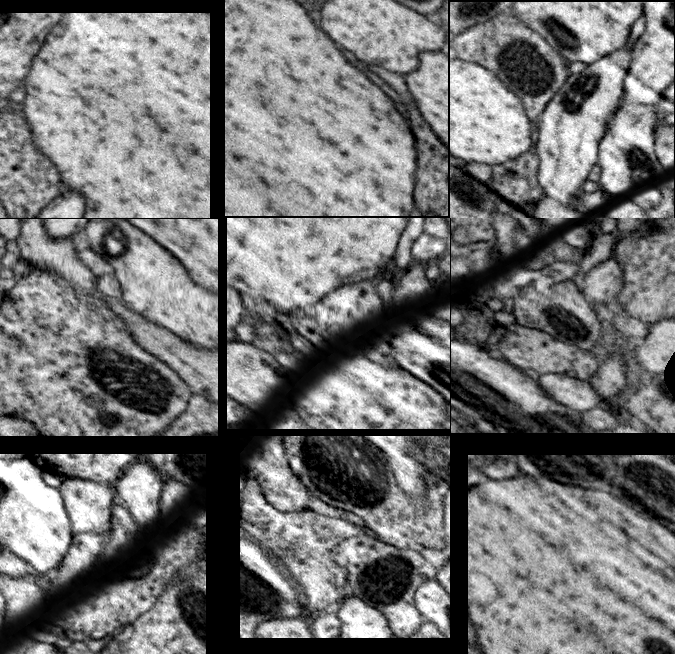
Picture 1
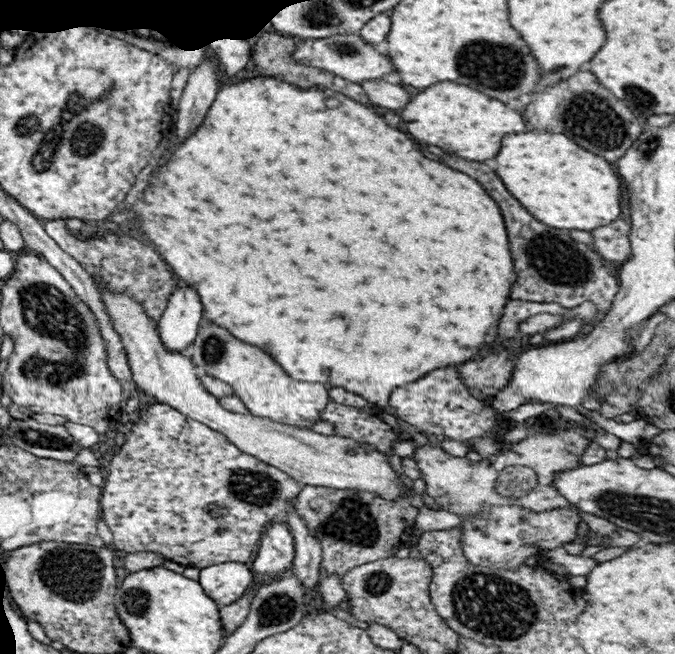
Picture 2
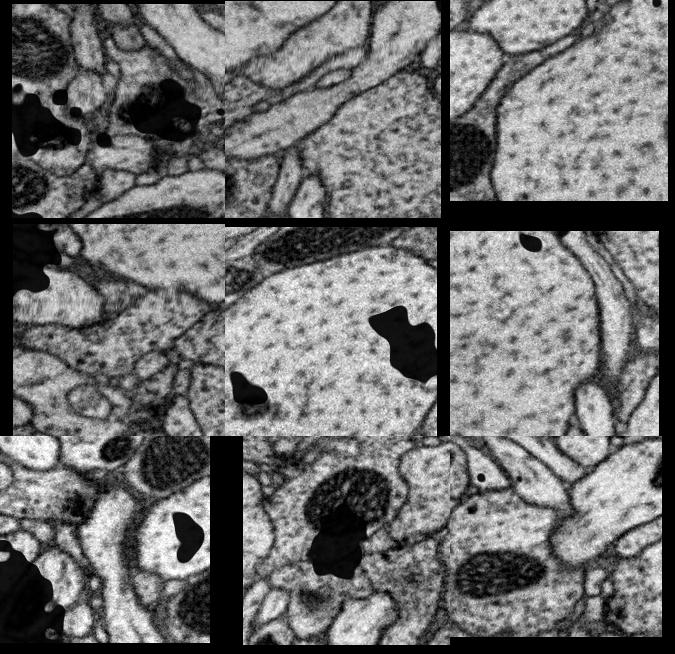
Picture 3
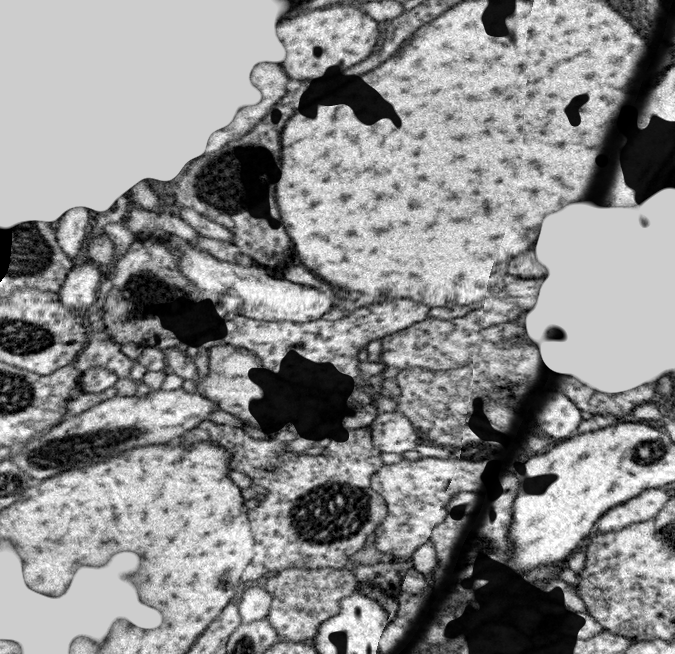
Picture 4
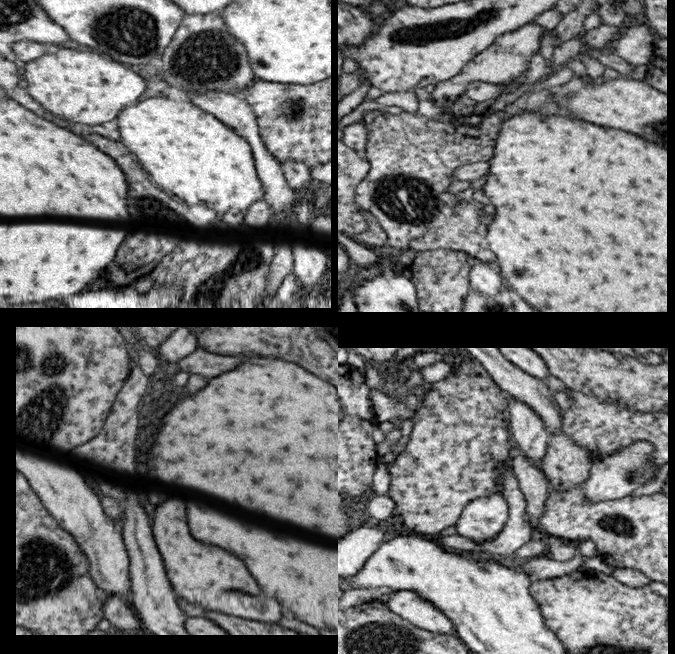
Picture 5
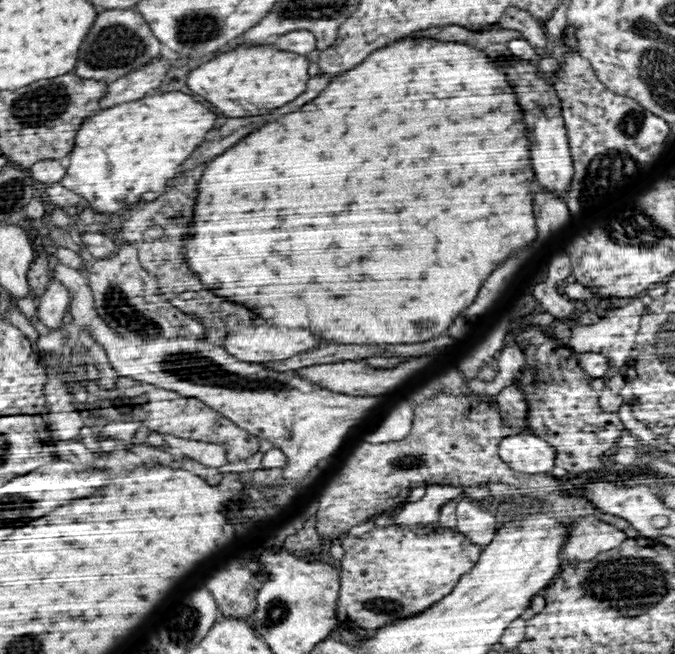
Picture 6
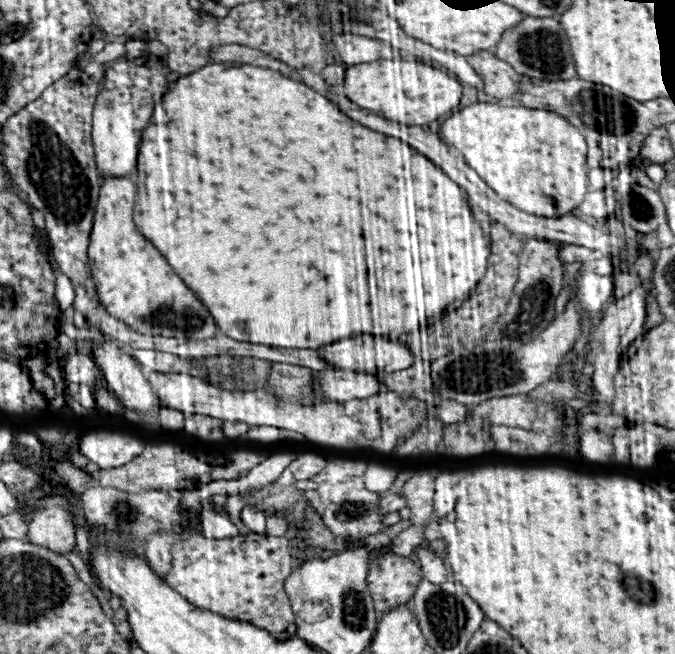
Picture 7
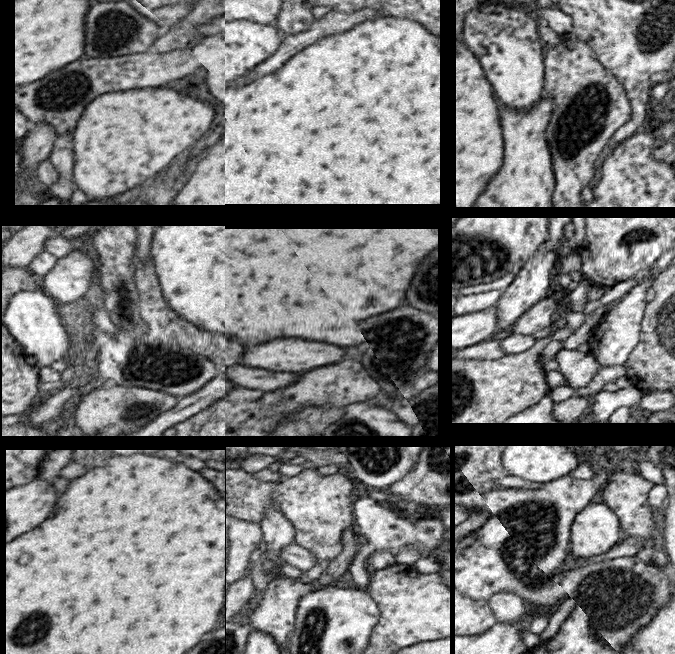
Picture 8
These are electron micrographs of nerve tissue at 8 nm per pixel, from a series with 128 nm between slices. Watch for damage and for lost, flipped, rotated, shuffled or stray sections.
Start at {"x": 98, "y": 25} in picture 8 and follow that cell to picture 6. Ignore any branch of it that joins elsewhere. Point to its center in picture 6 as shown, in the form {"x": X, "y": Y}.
{"x": 121, "y": 41}

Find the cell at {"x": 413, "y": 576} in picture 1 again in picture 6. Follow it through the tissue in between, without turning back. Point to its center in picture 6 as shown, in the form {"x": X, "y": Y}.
{"x": 231, "y": 581}

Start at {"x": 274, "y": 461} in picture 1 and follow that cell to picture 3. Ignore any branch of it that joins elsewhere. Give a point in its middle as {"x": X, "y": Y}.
{"x": 442, "y": 479}

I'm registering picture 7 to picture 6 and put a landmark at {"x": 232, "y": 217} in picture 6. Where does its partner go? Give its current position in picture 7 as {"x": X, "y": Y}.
{"x": 421, "y": 224}

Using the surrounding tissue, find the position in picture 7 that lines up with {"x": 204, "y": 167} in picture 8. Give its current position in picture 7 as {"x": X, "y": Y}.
{"x": 462, "y": 189}

